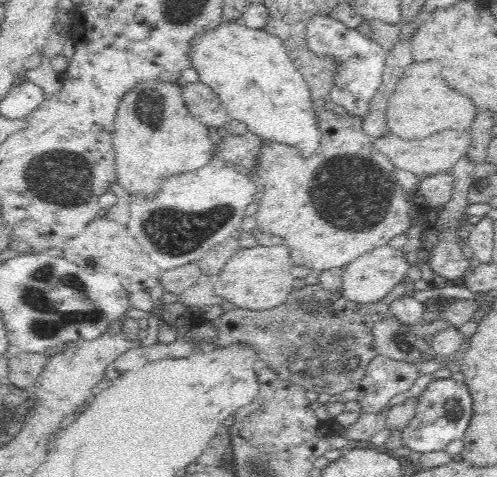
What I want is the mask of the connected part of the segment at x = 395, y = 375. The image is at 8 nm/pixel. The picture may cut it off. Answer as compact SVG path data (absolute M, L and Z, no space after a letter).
M376 355L366 367L364 378L358 384L359 393L357 401L361 406L360 412L378 414L382 410L387 410L390 400L397 394L402 394L410 390L416 379L419 377L420 365L397 361L387 356Z

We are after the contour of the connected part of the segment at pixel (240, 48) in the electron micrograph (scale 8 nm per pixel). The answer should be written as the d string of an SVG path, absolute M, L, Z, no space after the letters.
M242 19L222 22L216 28L196 35L191 42L189 55L191 66L198 73L199 81L214 89L229 118L243 122L248 131L262 139L298 147L300 155L304 157L310 156L319 147L322 133L318 128L309 86L295 67L278 35L272 36L269 32L264 32L263 28L250 28Z

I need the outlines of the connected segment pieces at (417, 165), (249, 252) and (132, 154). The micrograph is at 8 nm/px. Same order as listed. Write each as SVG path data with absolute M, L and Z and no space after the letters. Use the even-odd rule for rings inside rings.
M444 130L438 134L432 134L424 140L402 140L394 134L388 134L384 138L373 138L374 146L378 151L391 158L396 169L407 170L421 177L436 173L446 173L448 168L452 169L454 164L467 154L470 146L470 133L468 130L456 132L456 130Z
M256 246L240 250L232 256L222 271L213 279L215 293L224 301L232 302L234 307L248 310L274 309L284 304L292 292L294 277L290 274L292 266L288 246Z
M140 81L121 100L113 132L116 177L131 196L154 196L166 176L192 172L206 166L216 150L208 126L197 121L182 97L179 82ZM170 142L170 144L164 144Z

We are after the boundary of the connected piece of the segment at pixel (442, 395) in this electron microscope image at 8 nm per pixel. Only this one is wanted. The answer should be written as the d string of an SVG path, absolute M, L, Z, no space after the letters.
M452 377L434 379L417 397L414 418L401 431L403 445L420 453L444 450L450 442L463 438L470 424L470 418L472 418L472 395L468 385Z

